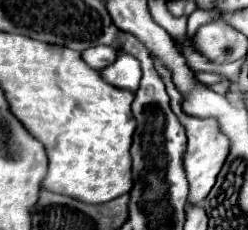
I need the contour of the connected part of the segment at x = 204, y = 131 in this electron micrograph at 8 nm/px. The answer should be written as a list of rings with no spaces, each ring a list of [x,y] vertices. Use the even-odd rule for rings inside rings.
[[[154,61],[158,73],[164,77],[164,83],[166,83],[166,89],[168,89],[168,95],[170,95],[170,109],[174,111],[174,115],[178,117],[178,121],[184,125],[186,129],[186,137],[188,137],[188,147],[186,147],[186,153],[182,157],[182,163],[184,163],[184,171],[186,171],[186,177],[188,177],[188,183],[190,183],[190,195],[188,195],[188,203],[190,205],[198,205],[206,199],[206,195],[210,193],[210,189],[214,187],[214,181],[216,181],[216,175],[222,167],[222,161],[226,159],[226,153],[228,153],[228,141],[226,137],[222,137],[222,133],[218,133],[218,125],[214,125],[214,121],[210,119],[200,119],[200,117],[194,117],[194,115],[188,115],[182,111],[182,95],[174,89],[172,81],[170,81],[170,71],[164,69],[158,61]]]

